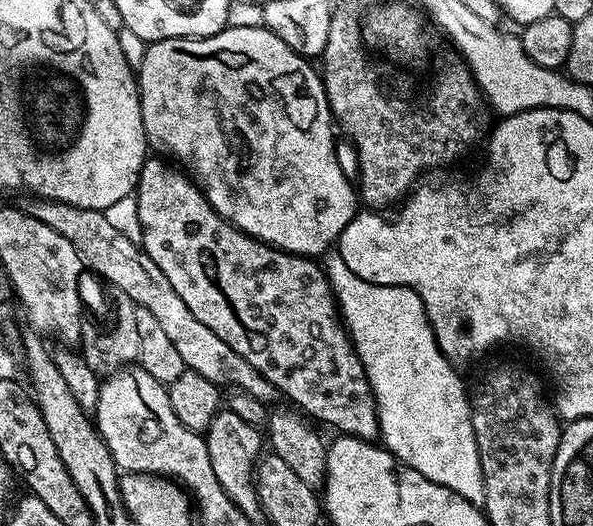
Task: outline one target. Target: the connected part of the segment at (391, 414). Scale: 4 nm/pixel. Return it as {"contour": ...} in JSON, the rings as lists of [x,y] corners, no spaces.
{"contour":[[[336,251],[324,258],[323,268],[337,299],[341,320],[353,341],[353,349],[365,368],[377,404],[377,427],[384,448],[395,454],[403,464],[419,471],[419,475],[455,491],[475,506],[484,506],[485,484],[473,430],[475,413],[471,408],[471,397],[465,394],[465,385],[457,374],[460,372],[450,365],[437,346],[423,299],[406,285],[376,285],[359,279]]]}

